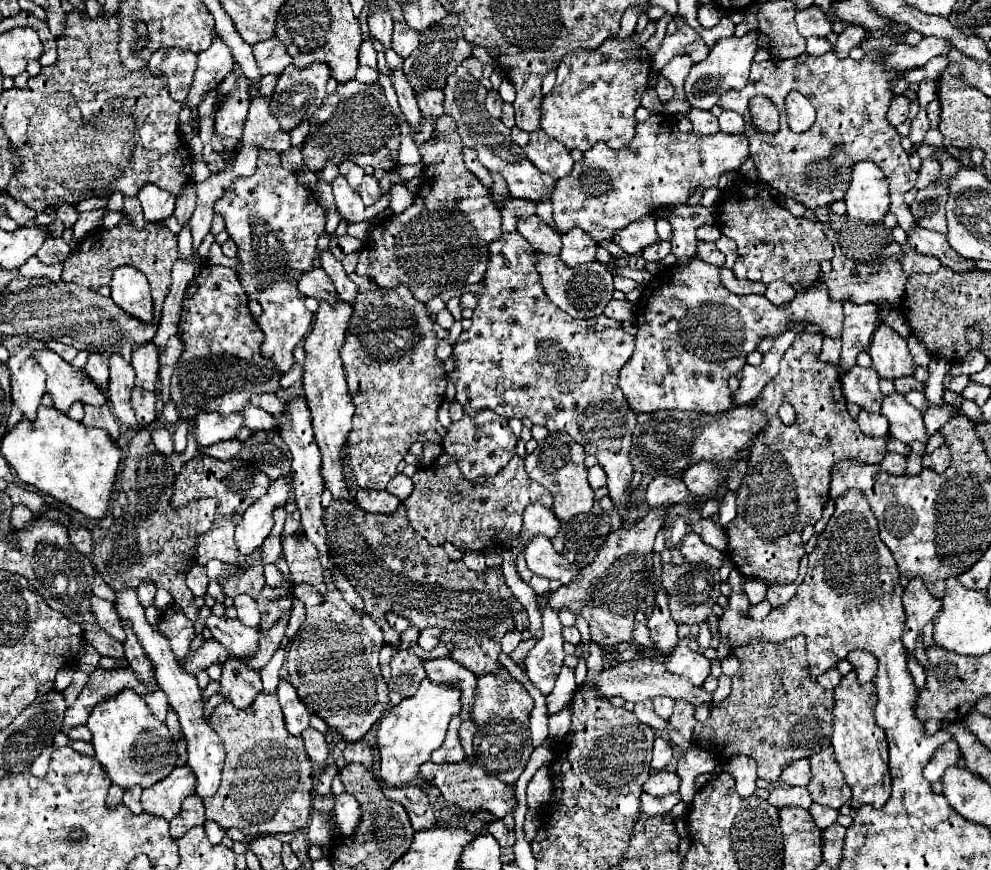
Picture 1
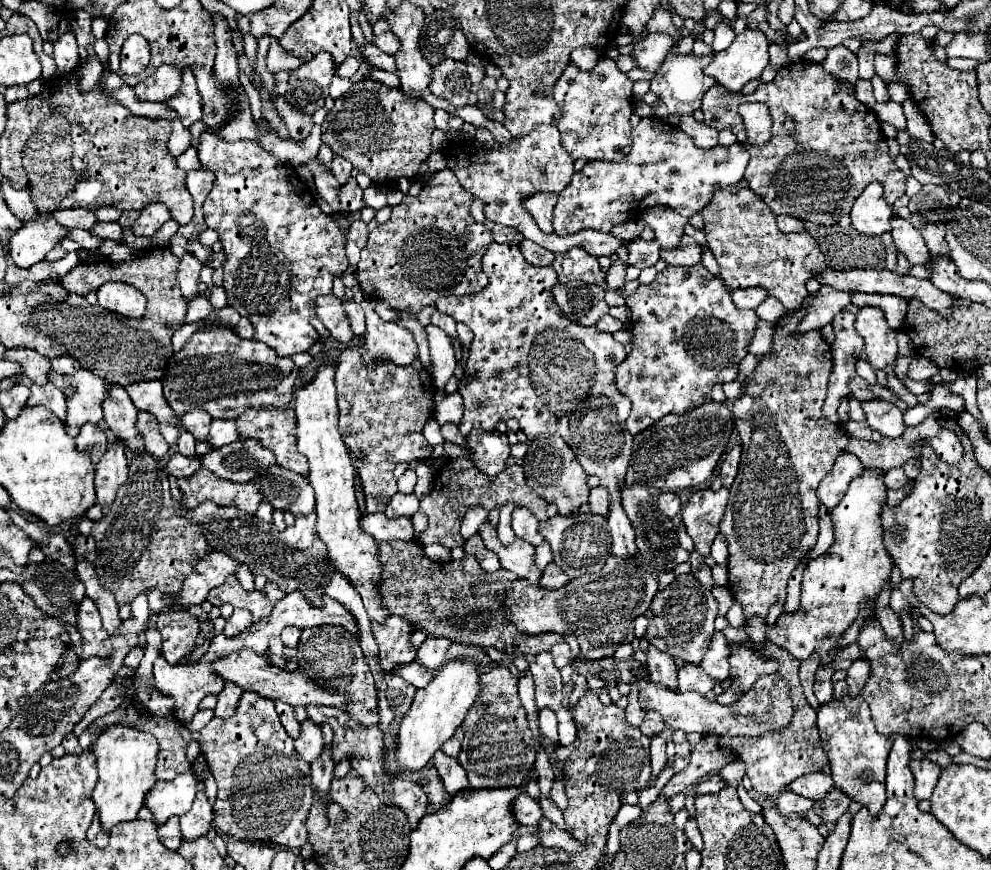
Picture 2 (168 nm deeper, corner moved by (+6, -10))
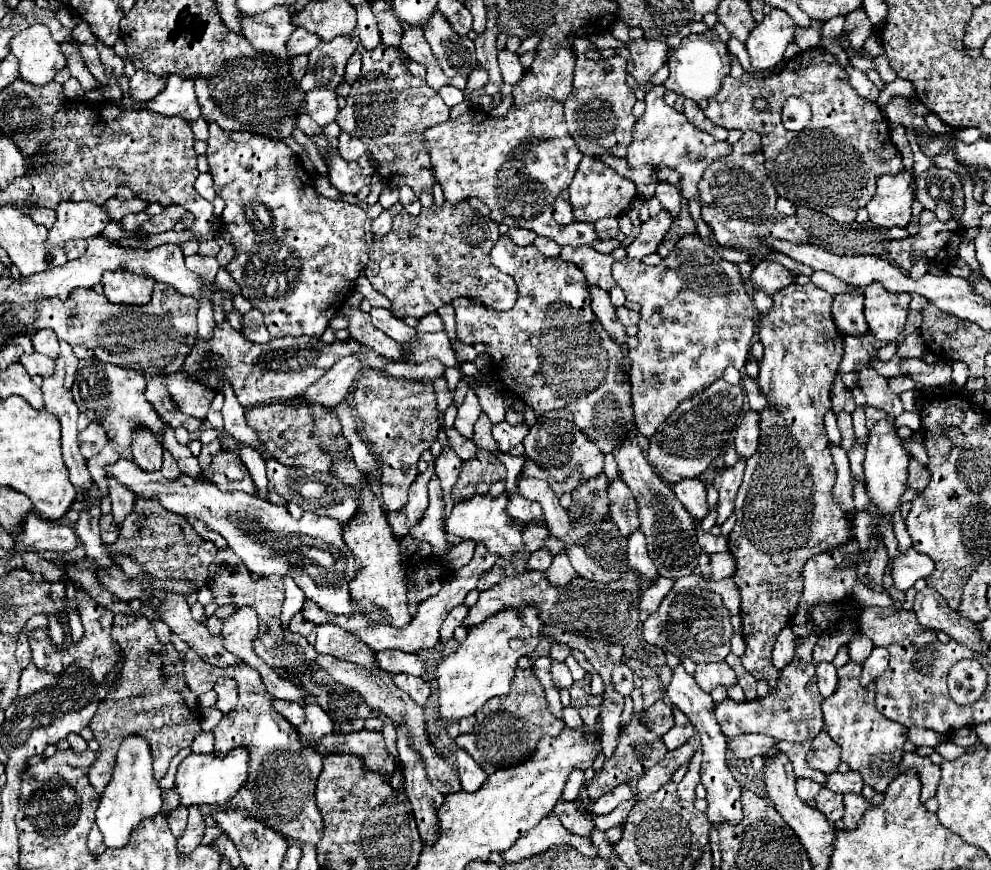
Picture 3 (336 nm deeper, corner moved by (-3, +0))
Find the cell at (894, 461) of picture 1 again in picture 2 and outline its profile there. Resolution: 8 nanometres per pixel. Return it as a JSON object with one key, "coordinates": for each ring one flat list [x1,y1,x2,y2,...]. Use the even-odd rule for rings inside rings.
{"coordinates":[[891,468,891,470,887,470,887,472,883,474,883,482,885,482,887,488,897,490,897,488,901,488,901,486,907,484,907,476,905,476,903,468]]}

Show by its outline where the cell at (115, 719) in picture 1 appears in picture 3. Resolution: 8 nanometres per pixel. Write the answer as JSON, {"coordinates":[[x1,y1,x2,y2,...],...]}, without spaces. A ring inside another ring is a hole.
{"coordinates":[[128,736,118,750,114,776,112,776,110,784,106,786,100,806,96,810,96,824,104,836,106,848,126,846,130,842,132,832,138,830,142,820,158,816,160,808,162,808,162,792,152,774,150,746,140,736]]}

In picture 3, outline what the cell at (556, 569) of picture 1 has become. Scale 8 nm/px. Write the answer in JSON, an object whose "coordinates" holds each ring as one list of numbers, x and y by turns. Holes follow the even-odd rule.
{"coordinates":[[502,492,498,498,492,496,472,496,470,502,458,502,454,504,448,520,446,520,446,532,462,538,462,540,472,540,472,542,484,542,490,552,500,554,502,558,514,558,514,552,520,552,524,542,522,542,522,528,510,524,512,518,506,516,506,504,508,504,508,494]]}

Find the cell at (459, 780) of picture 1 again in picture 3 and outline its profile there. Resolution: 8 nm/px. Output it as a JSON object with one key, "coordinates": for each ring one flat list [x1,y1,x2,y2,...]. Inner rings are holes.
{"coordinates":[[560,802,560,804,556,804,556,808,552,812,562,820,564,828,570,830,572,834,590,838,592,830,596,828,594,822,592,822,592,816,582,812,582,810,578,810,574,802]]}

